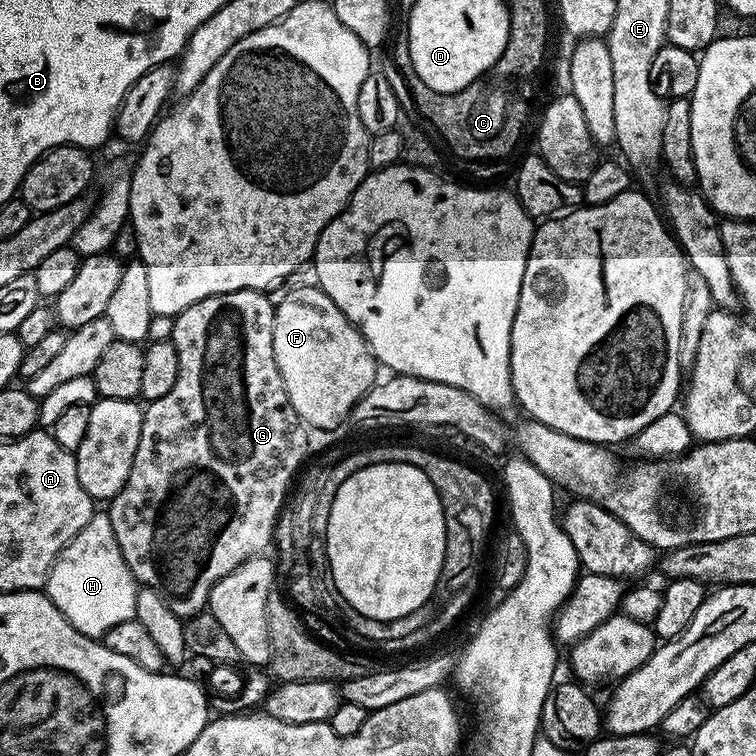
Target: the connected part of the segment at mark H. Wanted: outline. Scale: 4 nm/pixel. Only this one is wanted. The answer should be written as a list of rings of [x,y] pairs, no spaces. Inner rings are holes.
[[[97,511],[78,530],[78,534],[60,552],[48,576],[46,595],[57,610],[70,621],[83,636],[103,637],[118,622],[126,622],[136,615],[138,585],[132,571],[122,558],[114,526],[110,526],[107,511]]]

